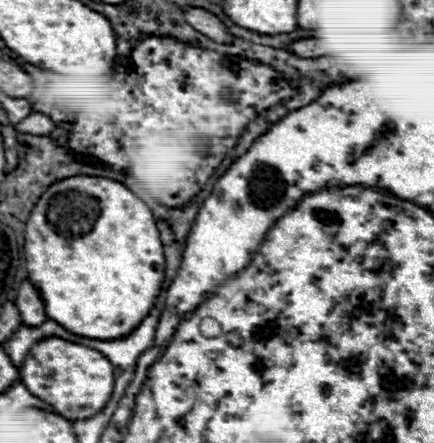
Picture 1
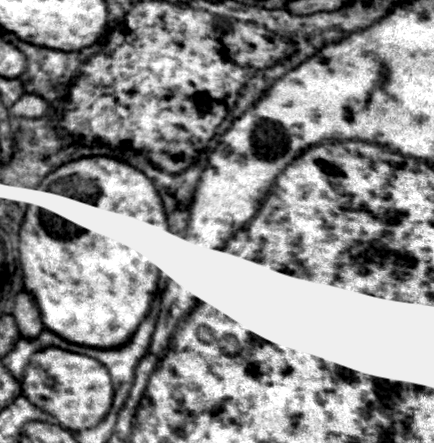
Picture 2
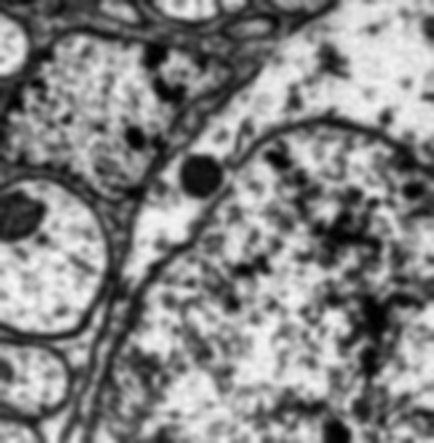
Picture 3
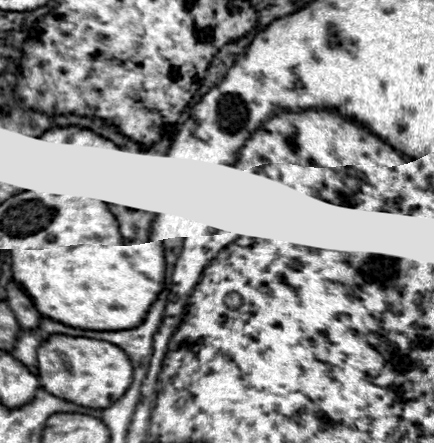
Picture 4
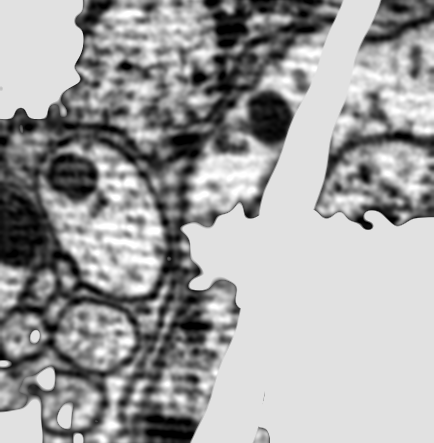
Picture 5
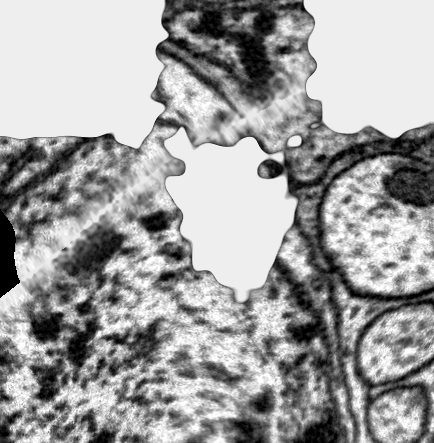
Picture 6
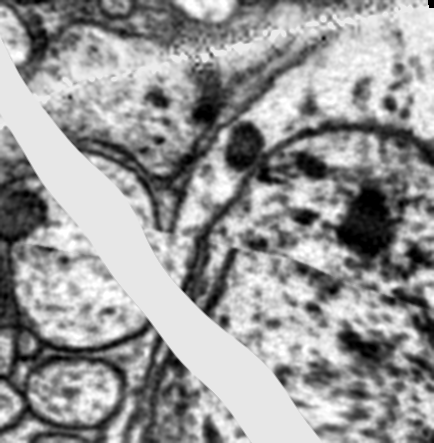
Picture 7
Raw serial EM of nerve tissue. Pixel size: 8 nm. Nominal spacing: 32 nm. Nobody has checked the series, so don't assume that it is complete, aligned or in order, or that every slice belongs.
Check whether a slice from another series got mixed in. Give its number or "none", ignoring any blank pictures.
none

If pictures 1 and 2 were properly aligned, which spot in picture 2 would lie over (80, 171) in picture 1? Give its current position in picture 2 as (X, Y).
(76, 153)

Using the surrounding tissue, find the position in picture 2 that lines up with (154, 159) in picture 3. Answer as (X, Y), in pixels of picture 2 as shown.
(224, 120)

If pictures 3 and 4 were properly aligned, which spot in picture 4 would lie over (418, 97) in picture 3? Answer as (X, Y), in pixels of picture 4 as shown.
(433, 95)

